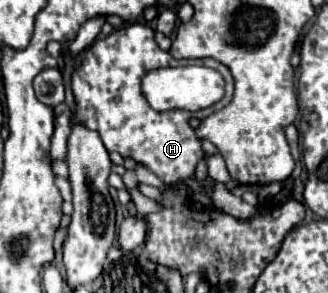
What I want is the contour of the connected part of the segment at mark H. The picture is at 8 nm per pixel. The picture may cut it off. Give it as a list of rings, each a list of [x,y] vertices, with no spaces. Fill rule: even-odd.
[[[130,23],[114,29],[108,37],[96,39],[84,53],[80,67],[72,73],[72,91],[76,97],[74,119],[100,133],[108,151],[118,151],[122,157],[132,157],[136,163],[152,169],[166,185],[176,185],[186,179],[194,179],[196,165],[204,157],[202,143],[190,127],[190,119],[204,119],[210,113],[226,107],[234,95],[234,81],[230,71],[214,59],[174,59],[162,51],[154,41],[154,31],[144,23]],[[176,65],[204,65],[216,69],[226,81],[224,97],[212,107],[188,113],[188,111],[154,111],[140,93],[140,79],[146,71],[158,67]]]

